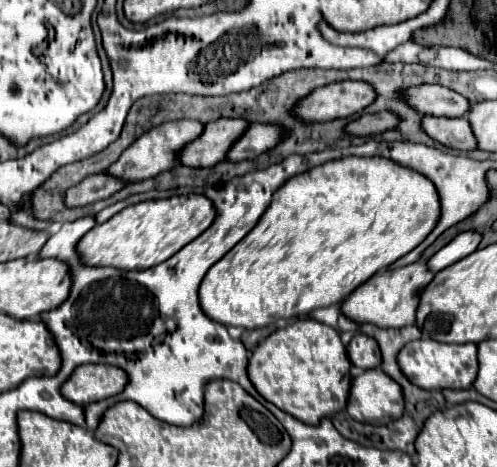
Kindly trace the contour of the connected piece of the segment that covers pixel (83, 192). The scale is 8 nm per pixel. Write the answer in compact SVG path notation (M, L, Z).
M95 174L95 176L85 178L81 182L81 186L77 186L77 188L73 186L65 196L65 204L67 206L87 206L87 204L113 196L121 188L125 188L125 184L121 180L117 180L109 174Z

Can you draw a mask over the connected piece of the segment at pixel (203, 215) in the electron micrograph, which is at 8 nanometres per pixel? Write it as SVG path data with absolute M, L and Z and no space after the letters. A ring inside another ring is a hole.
M203 194L173 196L165 200L147 200L141 204L133 204L115 214L109 222L97 224L89 234L83 236L83 240L79 242L81 258L85 264L89 262L89 266L145 270L165 262L185 244L193 242L209 228L209 224L213 224L215 218L217 210L213 202Z

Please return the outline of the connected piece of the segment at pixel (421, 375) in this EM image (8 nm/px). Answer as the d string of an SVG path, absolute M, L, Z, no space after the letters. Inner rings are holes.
M415 340L403 346L403 350L397 356L401 370L405 376L417 384L419 388L433 390L433 388L469 388L473 386L477 372L479 372L479 360L477 360L477 344L443 344L427 340Z

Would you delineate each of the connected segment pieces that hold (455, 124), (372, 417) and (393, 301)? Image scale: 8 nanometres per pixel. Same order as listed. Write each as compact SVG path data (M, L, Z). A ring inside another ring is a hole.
M423 116L423 130L437 142L455 150L477 150L475 134L467 118Z
M381 368L365 370L353 380L347 410L359 422L389 424L405 410L401 386Z
M417 262L417 264L409 264L405 268L397 268L397 270L381 270L379 274L375 274L371 280L367 280L359 292L353 292L343 304L341 310L345 316L349 316L351 320L357 322L371 322L383 328L403 328L409 324L415 324L415 314L417 314L417 306L419 306L419 296L421 290L435 278L435 274L427 268L427 262Z

